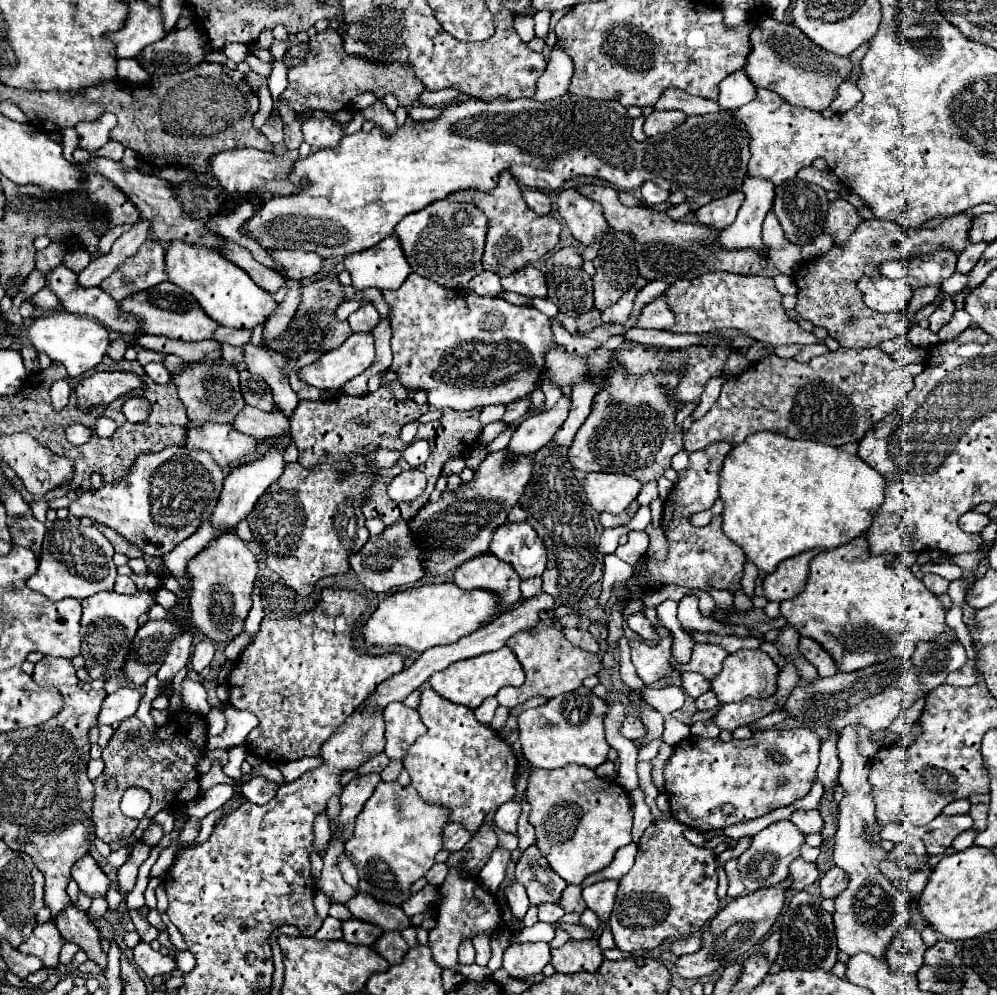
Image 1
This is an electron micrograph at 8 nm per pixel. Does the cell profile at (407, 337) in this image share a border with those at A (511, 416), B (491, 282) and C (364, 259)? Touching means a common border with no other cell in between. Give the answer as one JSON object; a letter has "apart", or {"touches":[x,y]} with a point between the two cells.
{"A":{"touches":[516,400]},"B":{"touches":[480,294]},"C":{"touches":[400,284]}}

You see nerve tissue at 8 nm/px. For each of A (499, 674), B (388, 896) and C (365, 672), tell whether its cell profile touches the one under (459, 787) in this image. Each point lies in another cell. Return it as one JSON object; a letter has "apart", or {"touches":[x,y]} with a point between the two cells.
{"A":{"touches":[450,700]},"B":{"touches":[430,803]},"C":"apart"}

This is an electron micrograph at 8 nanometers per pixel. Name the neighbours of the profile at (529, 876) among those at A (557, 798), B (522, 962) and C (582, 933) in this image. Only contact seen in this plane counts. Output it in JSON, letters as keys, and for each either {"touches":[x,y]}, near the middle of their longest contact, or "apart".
{"A":{"touches":[550,865]},"B":"apart","C":"apart"}

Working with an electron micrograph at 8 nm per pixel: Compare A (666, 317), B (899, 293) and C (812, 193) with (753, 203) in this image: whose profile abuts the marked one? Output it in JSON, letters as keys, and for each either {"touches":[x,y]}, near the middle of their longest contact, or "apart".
{"A":"apart","B":"apart","C":{"touches":[773,197]}}

